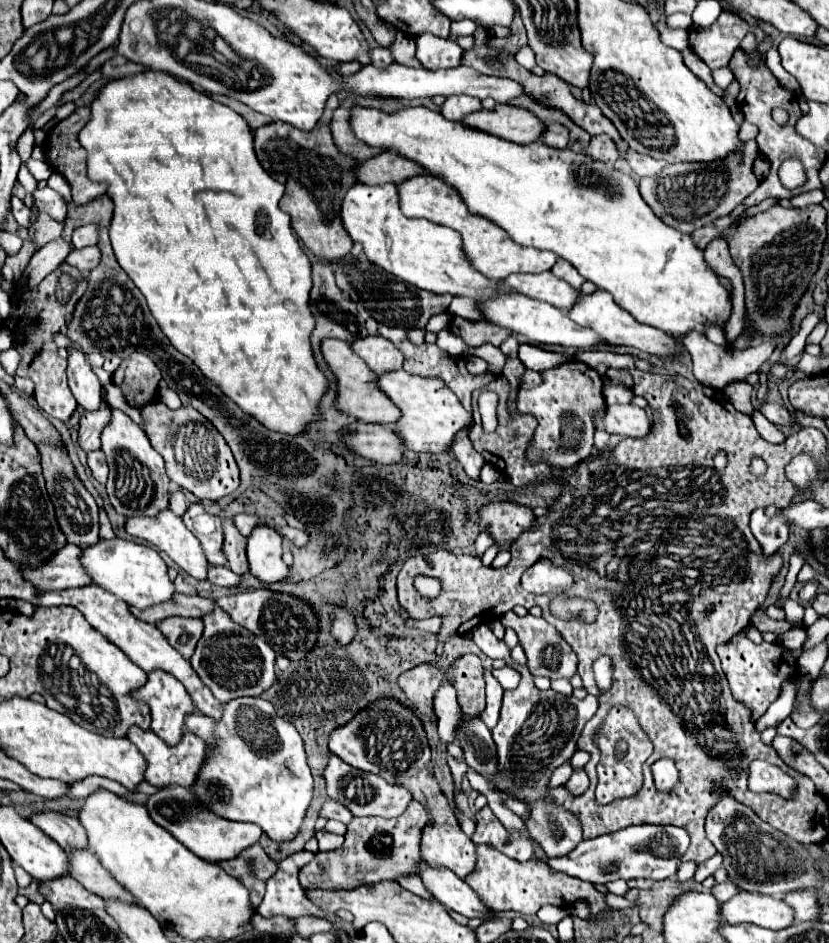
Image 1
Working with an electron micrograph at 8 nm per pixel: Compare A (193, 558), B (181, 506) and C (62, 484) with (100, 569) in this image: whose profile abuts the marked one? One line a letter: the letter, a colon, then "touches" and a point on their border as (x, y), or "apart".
A: touches (153, 547)
B: apart
C: touches (91, 544)

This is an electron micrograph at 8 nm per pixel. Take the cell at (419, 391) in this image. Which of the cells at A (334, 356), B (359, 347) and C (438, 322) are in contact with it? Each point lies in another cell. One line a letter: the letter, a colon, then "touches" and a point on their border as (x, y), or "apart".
A: touches (390, 400)
B: touches (390, 371)
C: apart

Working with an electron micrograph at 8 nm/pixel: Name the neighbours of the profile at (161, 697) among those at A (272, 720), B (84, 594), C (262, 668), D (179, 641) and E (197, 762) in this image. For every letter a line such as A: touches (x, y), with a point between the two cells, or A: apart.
A: touches (186, 717)
B: touches (179, 681)
C: apart
D: apart
E: touches (164, 741)

